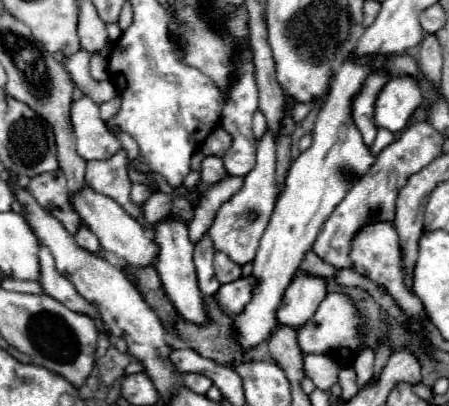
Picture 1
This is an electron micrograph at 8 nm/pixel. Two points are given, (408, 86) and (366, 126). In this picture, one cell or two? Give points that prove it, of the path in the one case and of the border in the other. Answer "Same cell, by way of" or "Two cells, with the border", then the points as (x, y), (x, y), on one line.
Two cells, with the border (378, 129), (374, 121), (375, 104), (381, 90), (390, 80), (390, 77)

